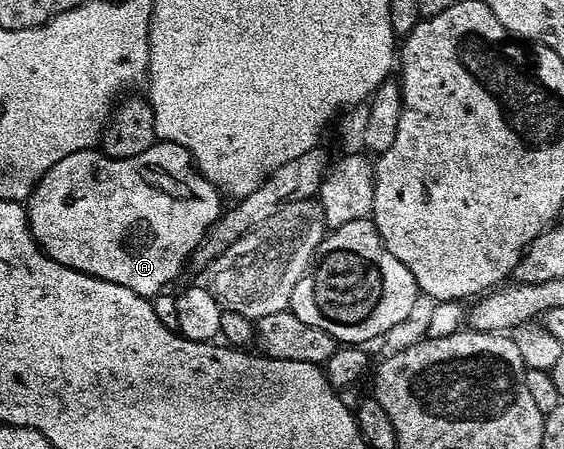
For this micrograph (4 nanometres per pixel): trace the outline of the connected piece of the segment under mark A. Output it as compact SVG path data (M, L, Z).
M159 140L153 146L149 146L149 150L145 150L145 154L137 154L133 158L116 160L95 148L82 148L80 152L69 154L66 158L61 158L61 162L57 162L39 179L35 189L27 197L25 207L33 238L39 243L40 250L49 258L53 258L53 262L61 262L61 266L81 270L85 274L89 274L93 278L101 278L105 282L117 282L117 286L125 286L137 294L154 298L168 287L167 283L170 280L175 280L182 274L183 267L185 269L188 267L191 253L198 250L199 243L203 241L208 230L215 225L220 212L224 211L225 204L222 202L224 203L219 189L213 187L203 177L203 173L195 167L194 160L186 150L168 140Z

